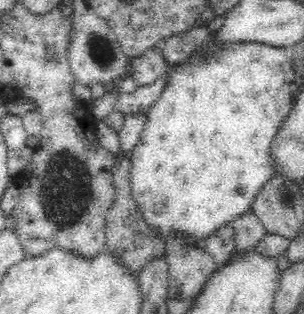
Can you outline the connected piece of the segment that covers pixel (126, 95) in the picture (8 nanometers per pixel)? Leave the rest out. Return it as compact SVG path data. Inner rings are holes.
M184 61L168 63L165 72L159 78L148 85L141 85L134 92L118 92L117 100L113 100L113 110L128 114L146 115L149 108L160 97L160 92L166 87L171 72L179 65L184 65Z

